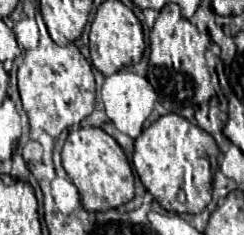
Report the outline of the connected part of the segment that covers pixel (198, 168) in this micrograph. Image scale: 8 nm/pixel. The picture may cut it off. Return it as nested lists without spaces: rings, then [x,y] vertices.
[[[166,114],[134,140],[132,164],[144,188],[158,204],[176,214],[200,214],[212,200],[212,180],[218,168],[214,138],[178,114]]]

